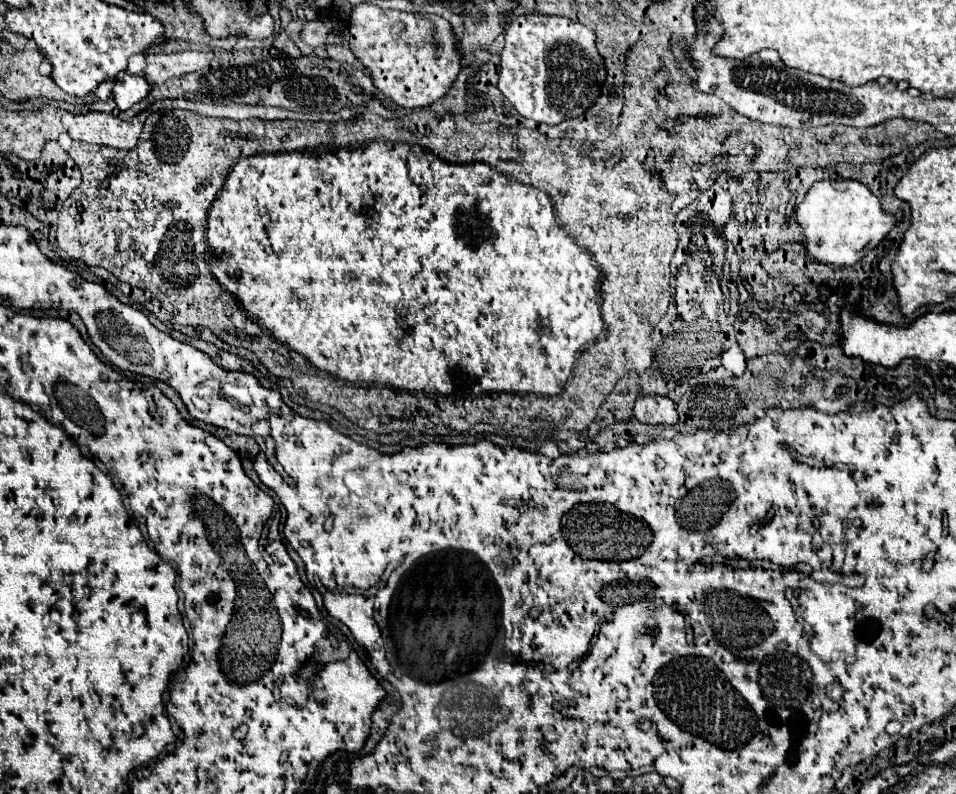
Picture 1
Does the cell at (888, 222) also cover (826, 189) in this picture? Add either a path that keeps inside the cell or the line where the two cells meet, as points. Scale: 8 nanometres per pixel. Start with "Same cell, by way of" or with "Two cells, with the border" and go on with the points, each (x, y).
Same cell, by way of (857, 211)

